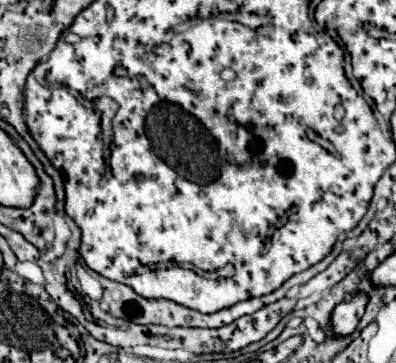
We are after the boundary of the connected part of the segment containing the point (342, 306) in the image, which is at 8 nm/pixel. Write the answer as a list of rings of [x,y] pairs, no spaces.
[[[364,291],[352,293],[350,301],[342,301],[336,305],[332,313],[332,333],[336,335],[350,335],[358,321],[364,315],[364,309],[368,305],[368,295]]]

